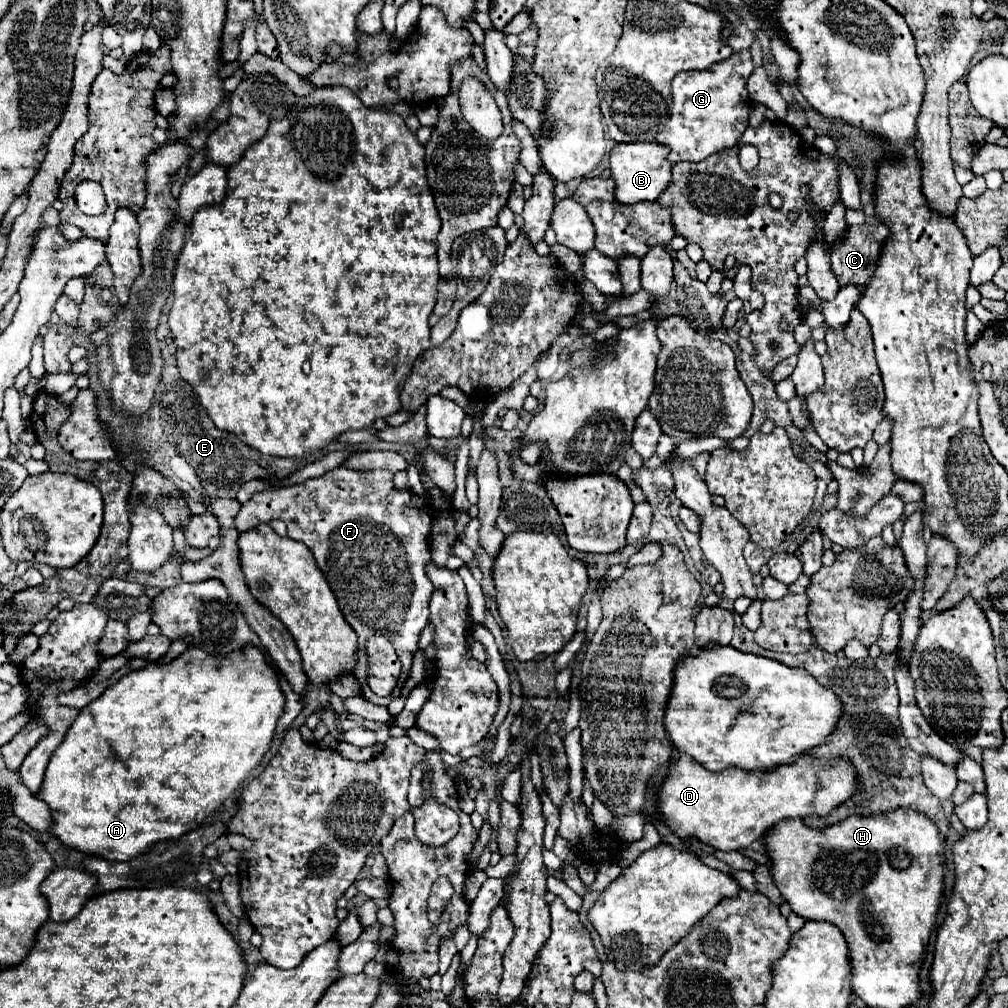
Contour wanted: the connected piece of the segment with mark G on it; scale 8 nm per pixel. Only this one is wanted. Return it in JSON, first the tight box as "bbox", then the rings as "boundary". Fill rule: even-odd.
{"bbox":[655,50,755,162],"boundary":[[[749,50],[733,52],[727,60],[717,62],[711,70],[693,70],[677,74],[671,86],[673,102],[667,126],[655,136],[655,142],[671,148],[669,162],[701,162],[711,154],[719,154],[739,144],[741,134],[749,126],[747,116],[751,108],[747,78],[755,70]]]}

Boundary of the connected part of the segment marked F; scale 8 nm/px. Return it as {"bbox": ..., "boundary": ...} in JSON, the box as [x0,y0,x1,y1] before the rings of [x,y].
{"bbox":[235,442,457,694],"boundary":[[[447,442],[445,452],[425,452],[423,448],[415,448],[415,464],[421,464],[425,478],[421,484],[427,493],[425,496],[411,494],[411,490],[397,490],[393,484],[393,474],[389,470],[351,470],[347,466],[339,466],[335,470],[325,472],[319,478],[311,478],[293,486],[283,486],[275,490],[255,492],[247,504],[241,506],[235,524],[239,532],[251,530],[255,524],[267,524],[271,520],[283,520],[287,524],[287,536],[291,540],[299,540],[307,544],[317,560],[317,566],[325,574],[331,590],[339,602],[339,608],[347,620],[347,624],[357,632],[359,642],[365,642],[371,634],[383,634],[395,648],[397,658],[401,662],[401,678],[393,694],[399,694],[405,684],[413,654],[417,652],[417,642],[421,630],[429,622],[429,598],[433,586],[425,574],[425,566],[431,560],[429,554],[429,534],[433,528],[431,488],[439,488],[447,498],[453,498],[457,488],[455,484],[455,454],[457,446]]]}

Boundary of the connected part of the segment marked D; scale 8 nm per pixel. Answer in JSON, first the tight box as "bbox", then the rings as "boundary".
{"bbox":[657,754,855,850],"boundary":[[[681,754],[657,792],[657,812],[679,838],[697,838],[715,850],[743,850],[757,842],[779,820],[829,814],[855,792],[855,770],[845,758],[827,762],[799,756],[793,764],[773,770],[709,772]]]}

